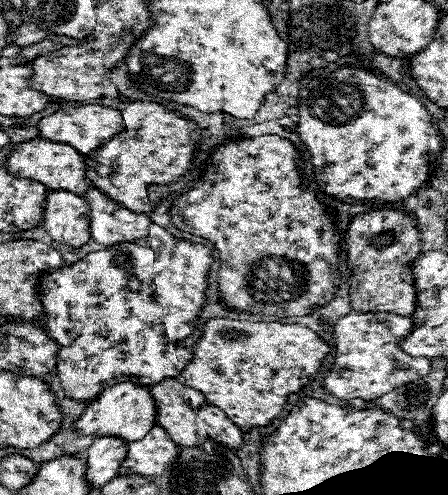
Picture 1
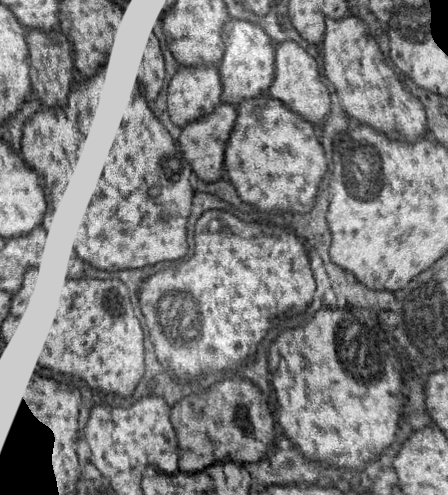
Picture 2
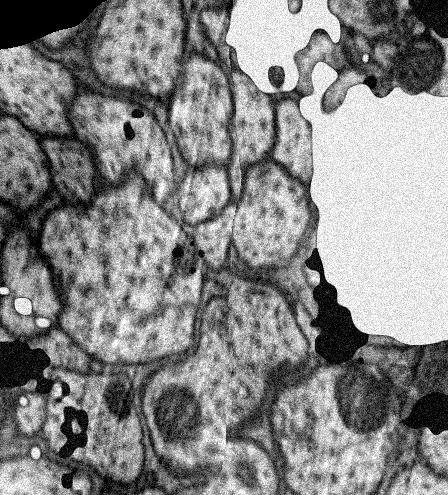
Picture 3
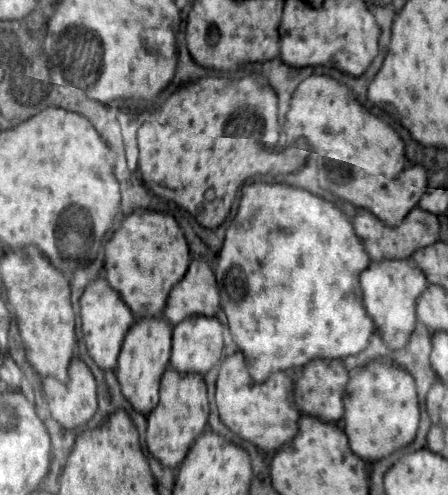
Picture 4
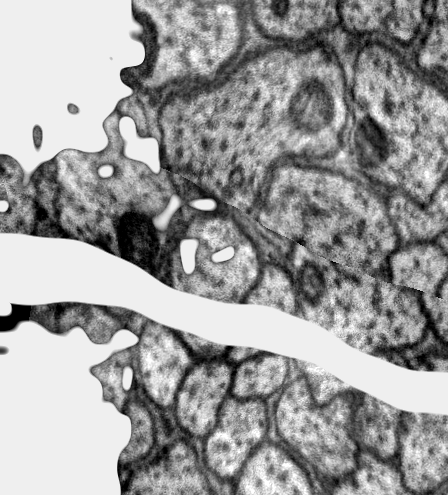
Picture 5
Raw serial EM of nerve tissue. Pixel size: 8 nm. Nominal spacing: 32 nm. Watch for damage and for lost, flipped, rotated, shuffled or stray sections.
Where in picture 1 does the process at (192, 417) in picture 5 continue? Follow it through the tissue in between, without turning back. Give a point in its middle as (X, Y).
(60, 167)

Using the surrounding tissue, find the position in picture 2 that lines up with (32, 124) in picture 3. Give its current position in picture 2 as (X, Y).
(22, 14)

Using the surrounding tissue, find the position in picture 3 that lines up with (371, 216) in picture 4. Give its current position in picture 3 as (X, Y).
(76, 368)

